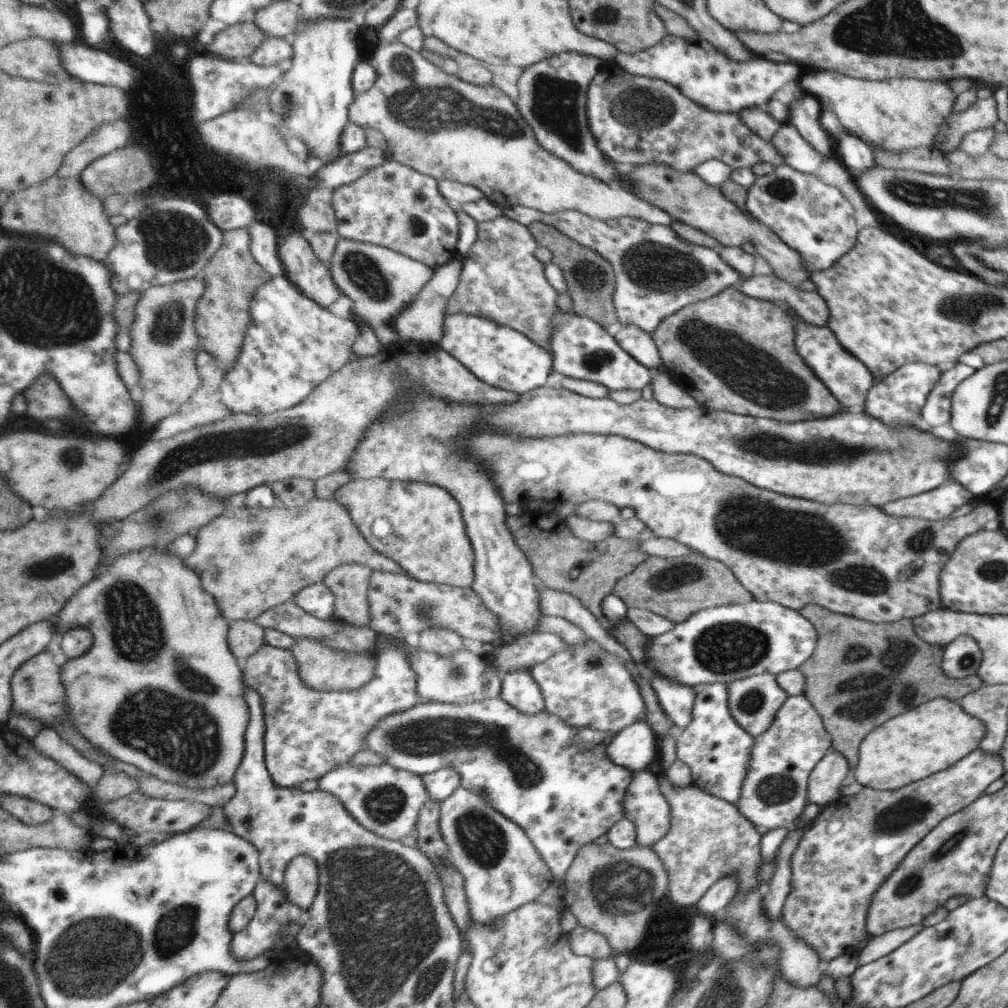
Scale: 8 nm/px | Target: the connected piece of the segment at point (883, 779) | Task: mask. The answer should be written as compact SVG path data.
M935 697L875 727L863 740L858 766L850 774L862 787L892 791L957 763L981 746L985 734L982 720L951 699Z

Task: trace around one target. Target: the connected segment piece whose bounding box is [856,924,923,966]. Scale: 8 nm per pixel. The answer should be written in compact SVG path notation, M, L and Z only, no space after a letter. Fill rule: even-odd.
M914 924L871 937L869 942L861 948L861 952L857 956L857 966L873 962L893 952L897 947L901 947L903 943L914 937L915 933L922 928L920 924Z

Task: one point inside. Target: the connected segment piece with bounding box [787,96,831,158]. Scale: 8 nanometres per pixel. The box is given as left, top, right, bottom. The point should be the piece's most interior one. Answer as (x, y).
(803, 115)

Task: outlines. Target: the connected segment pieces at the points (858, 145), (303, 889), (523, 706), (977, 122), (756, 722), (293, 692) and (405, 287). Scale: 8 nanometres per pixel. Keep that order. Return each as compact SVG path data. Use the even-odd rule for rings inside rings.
M841 130L839 142L837 142L837 152L839 152L841 160L845 162L845 168L849 170L848 173L852 178L855 178L861 170L873 166L873 158L871 158L867 144L851 132Z
M307 855L291 859L287 863L284 886L294 903L303 907L306 912L310 910L320 887L317 861Z
M528 671L507 673L502 682L501 696L524 713L538 713L544 710L539 687Z
M993 98L975 99L962 112L950 112L932 140L933 148L947 155L958 149L960 141L972 131L991 126L998 120Z
M771 673L753 675L744 679L737 679L727 683L727 706L733 720L753 738L763 736L771 727L777 712L781 710L787 700L786 692L779 688L777 676Z
M263 645L244 663L244 678L262 694L266 729L264 743L266 765L277 785L300 787L308 780L322 779L338 768L349 766L355 755L364 751L371 731L390 716L410 711L423 702L418 692L418 672L409 665L403 650L384 650L377 655L377 672L374 679L361 689L350 691L316 691L303 679L300 664L291 648L283 649Z
M340 238L337 243L331 271L337 286L354 302L356 319L374 330L391 327L394 318L430 282L434 269L393 249Z

